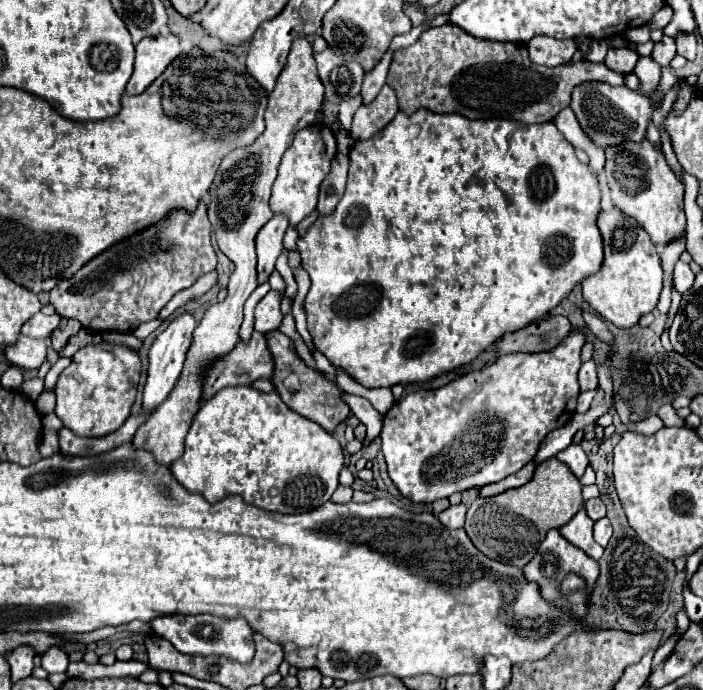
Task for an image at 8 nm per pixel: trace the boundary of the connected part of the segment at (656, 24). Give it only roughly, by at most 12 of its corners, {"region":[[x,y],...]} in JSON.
{"region":[[664,8],[650,20],[648,26],[664,28],[671,21],[672,8]]}

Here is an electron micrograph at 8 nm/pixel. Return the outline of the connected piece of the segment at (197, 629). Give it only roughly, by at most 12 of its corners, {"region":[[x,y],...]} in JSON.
{"region":[[162,616],[154,634],[182,654],[226,656],[256,654],[246,620]]}

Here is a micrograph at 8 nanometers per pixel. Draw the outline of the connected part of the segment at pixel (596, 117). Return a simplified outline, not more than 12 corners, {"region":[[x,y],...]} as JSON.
{"region":[[584,82],[570,108],[594,144],[640,142],[650,98]]}

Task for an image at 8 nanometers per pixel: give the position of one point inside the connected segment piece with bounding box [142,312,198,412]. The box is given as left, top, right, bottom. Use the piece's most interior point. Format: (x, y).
(166, 358)

